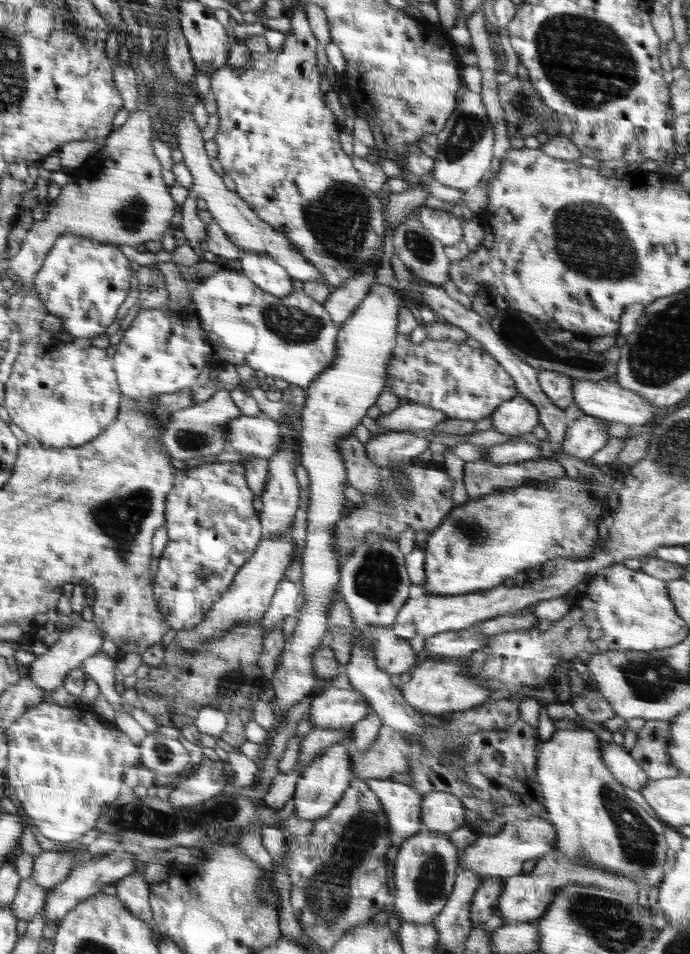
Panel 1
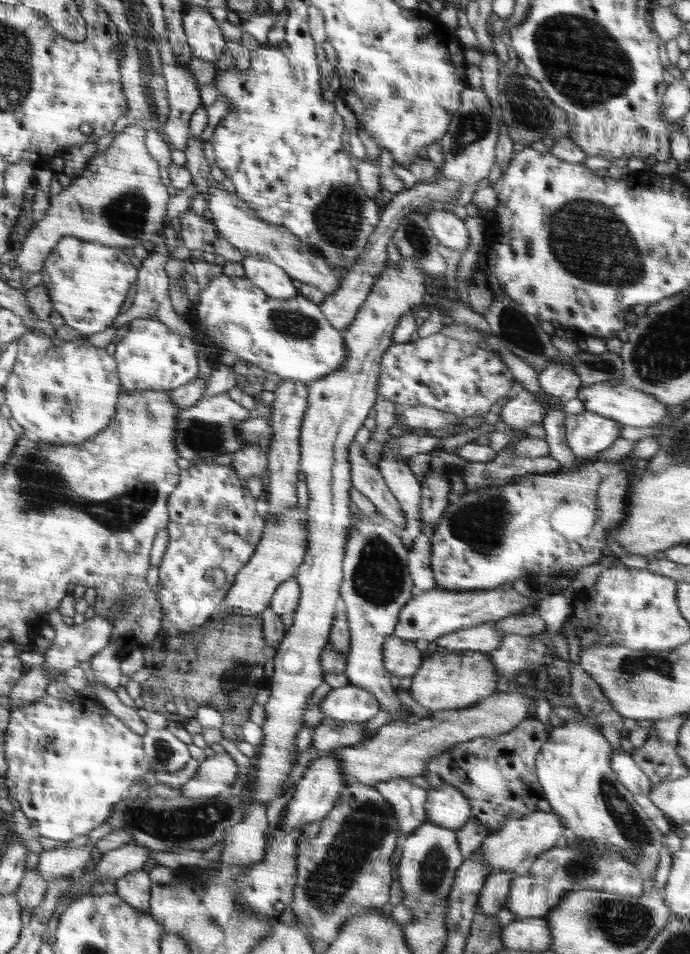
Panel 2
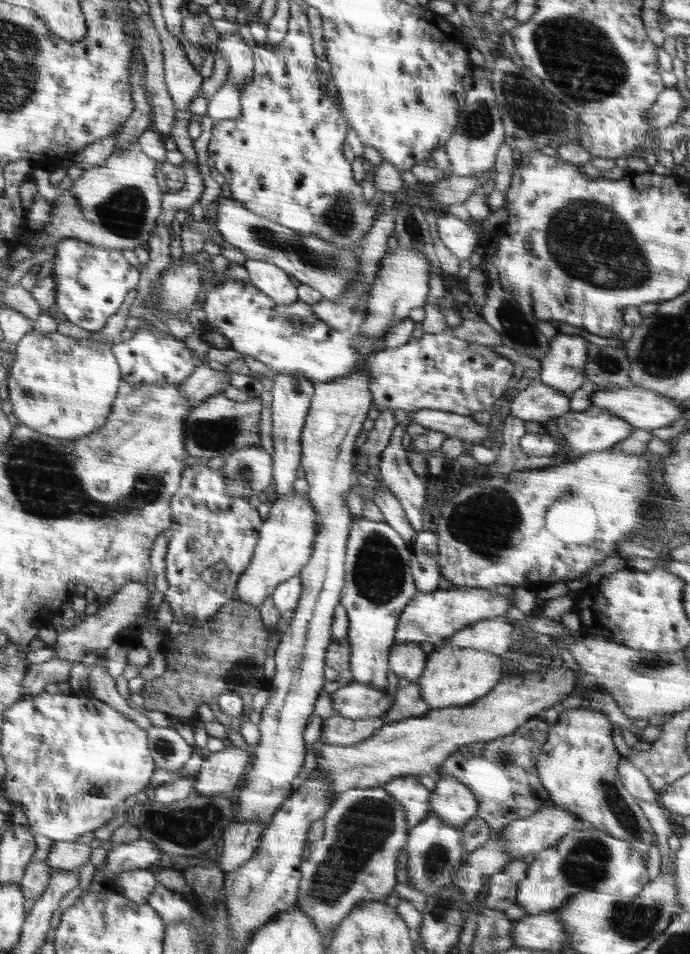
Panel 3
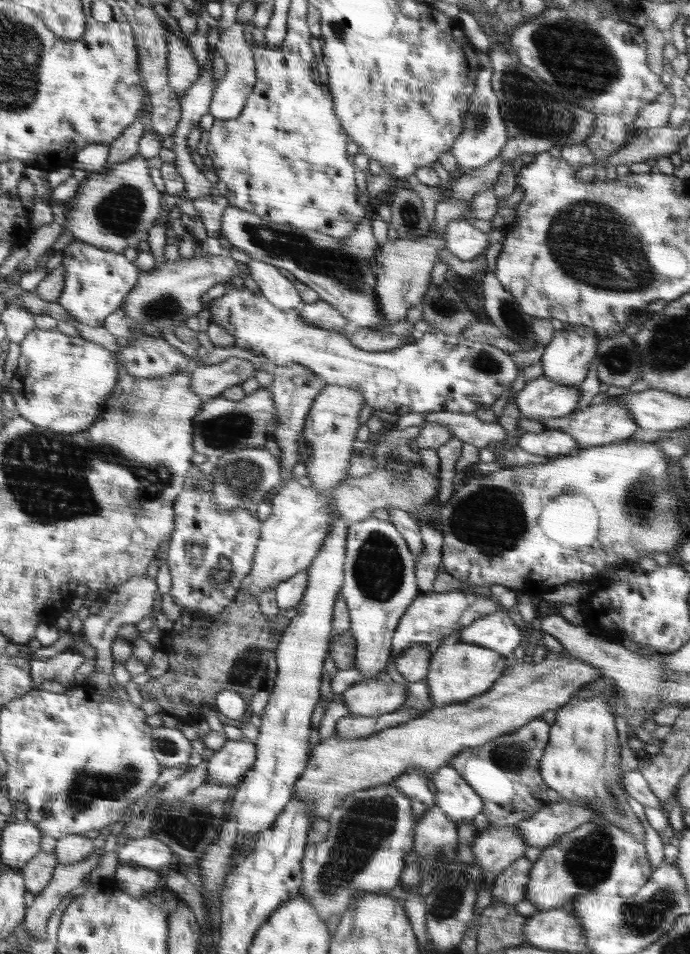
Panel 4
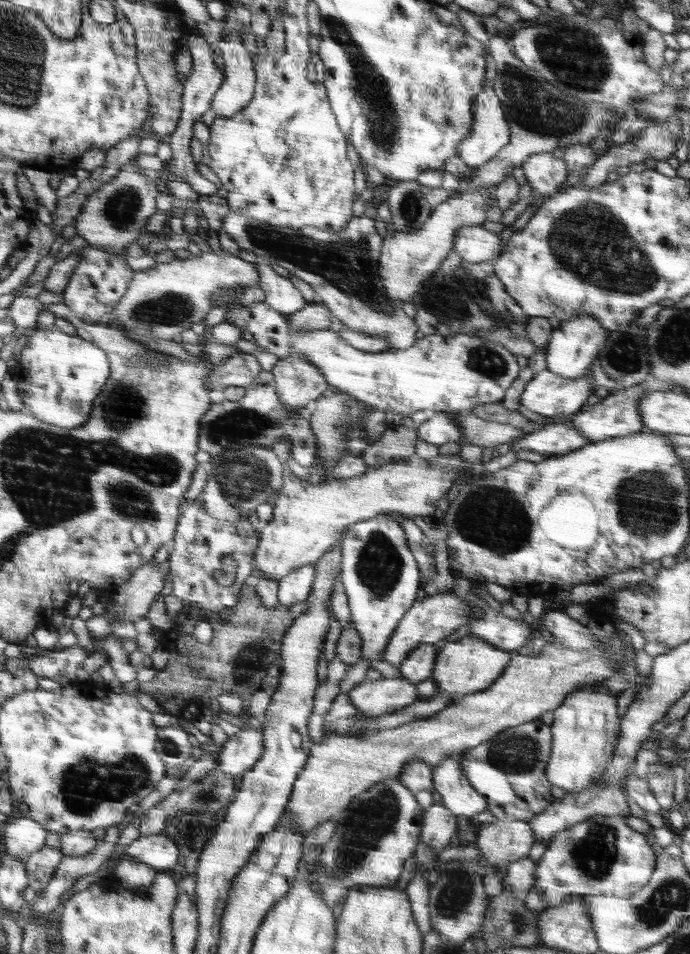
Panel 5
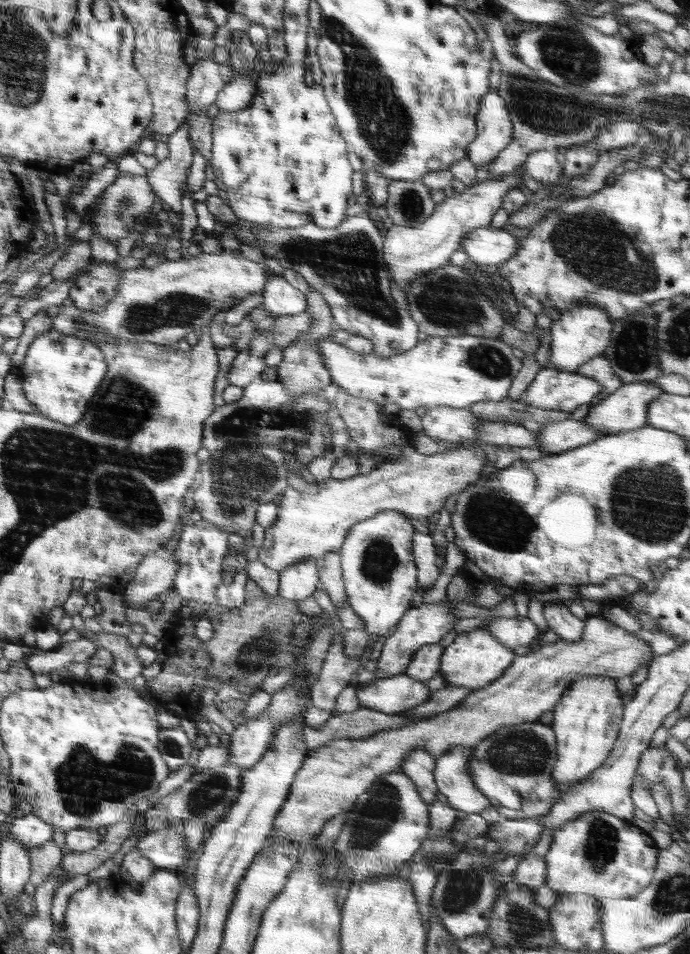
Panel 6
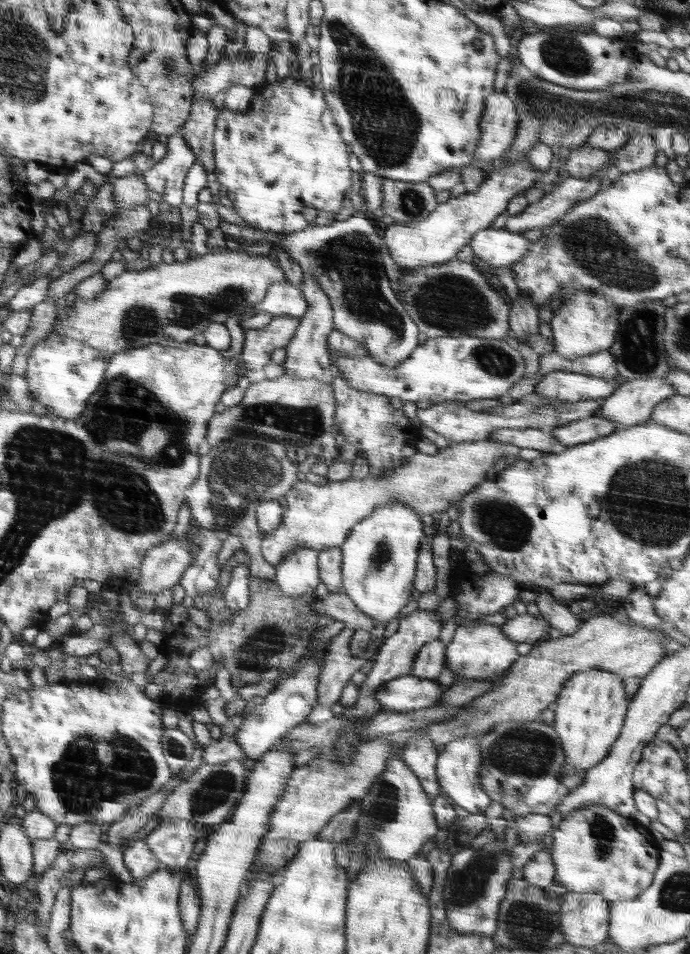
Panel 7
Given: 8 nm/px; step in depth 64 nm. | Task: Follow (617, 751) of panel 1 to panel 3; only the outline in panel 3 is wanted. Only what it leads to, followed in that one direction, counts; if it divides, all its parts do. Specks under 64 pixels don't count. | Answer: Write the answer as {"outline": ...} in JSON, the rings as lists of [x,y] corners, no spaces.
{"outline":[[[622,756],[617,764],[617,770],[622,785],[635,800],[650,803],[658,800],[658,794],[650,787],[648,777],[644,776],[642,771],[637,766],[634,766],[634,763],[629,758]]]}

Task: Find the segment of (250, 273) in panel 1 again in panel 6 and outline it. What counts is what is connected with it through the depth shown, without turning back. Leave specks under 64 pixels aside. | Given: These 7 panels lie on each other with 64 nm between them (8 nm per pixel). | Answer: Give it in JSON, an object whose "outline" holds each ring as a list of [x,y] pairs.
{"outline":[[[280,275],[268,277],[263,288],[263,296],[264,301],[258,308],[264,308],[275,317],[302,314],[307,311],[306,295]]]}

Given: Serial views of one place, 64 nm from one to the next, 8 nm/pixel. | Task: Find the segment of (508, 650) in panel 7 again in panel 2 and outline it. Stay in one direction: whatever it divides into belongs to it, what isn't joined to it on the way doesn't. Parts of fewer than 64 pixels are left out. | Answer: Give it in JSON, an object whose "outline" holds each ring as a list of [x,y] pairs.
{"outline":[[[436,651],[424,659],[420,670],[412,676],[412,684],[408,691],[412,700],[435,714],[440,710],[472,707],[495,693],[500,684],[498,675],[494,671],[494,663],[488,654],[478,651],[460,653]]]}

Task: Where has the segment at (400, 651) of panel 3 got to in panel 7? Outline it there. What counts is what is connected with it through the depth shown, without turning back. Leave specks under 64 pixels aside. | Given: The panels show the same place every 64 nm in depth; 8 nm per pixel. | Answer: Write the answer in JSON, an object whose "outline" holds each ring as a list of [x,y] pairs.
{"outline":[[[440,639],[422,646],[414,660],[411,675],[436,680],[446,666],[446,648]]]}

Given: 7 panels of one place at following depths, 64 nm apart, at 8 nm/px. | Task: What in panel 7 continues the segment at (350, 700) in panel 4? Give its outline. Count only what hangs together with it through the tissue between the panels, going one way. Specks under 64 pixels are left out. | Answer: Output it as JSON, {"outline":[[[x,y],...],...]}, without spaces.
{"outline":[[[410,674],[386,682],[386,686],[378,690],[376,701],[381,704],[382,711],[409,712],[434,707],[445,690],[435,680]]]}

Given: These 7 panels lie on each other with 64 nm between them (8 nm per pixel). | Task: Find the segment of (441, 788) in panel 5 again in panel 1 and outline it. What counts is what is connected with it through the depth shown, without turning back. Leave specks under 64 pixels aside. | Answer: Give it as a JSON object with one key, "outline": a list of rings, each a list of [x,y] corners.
{"outline":[[[436,792],[426,795],[422,800],[422,828],[450,833],[463,824],[464,807],[458,797],[446,792]]]}

